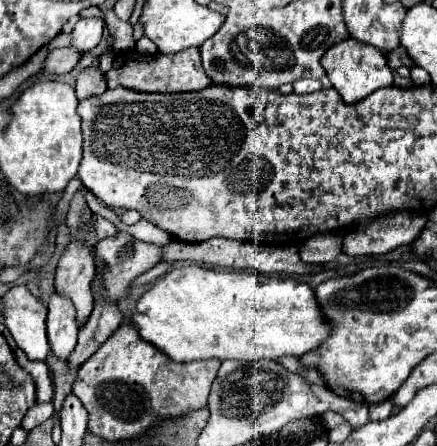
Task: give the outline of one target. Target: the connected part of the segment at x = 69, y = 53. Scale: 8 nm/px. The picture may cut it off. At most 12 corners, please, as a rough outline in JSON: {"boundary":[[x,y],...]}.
{"boundary":[[73,47],[52,50],[44,74],[68,74],[82,55]]}

